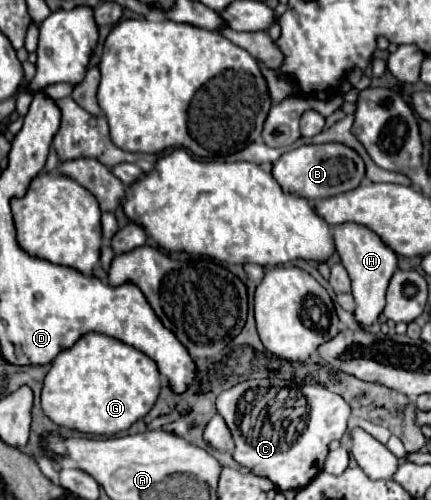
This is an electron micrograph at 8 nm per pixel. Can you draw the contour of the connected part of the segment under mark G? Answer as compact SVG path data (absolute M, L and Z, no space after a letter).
M89 332L51 362L41 390L41 408L57 426L113 436L143 418L153 408L159 390L161 374L147 354L111 336Z

